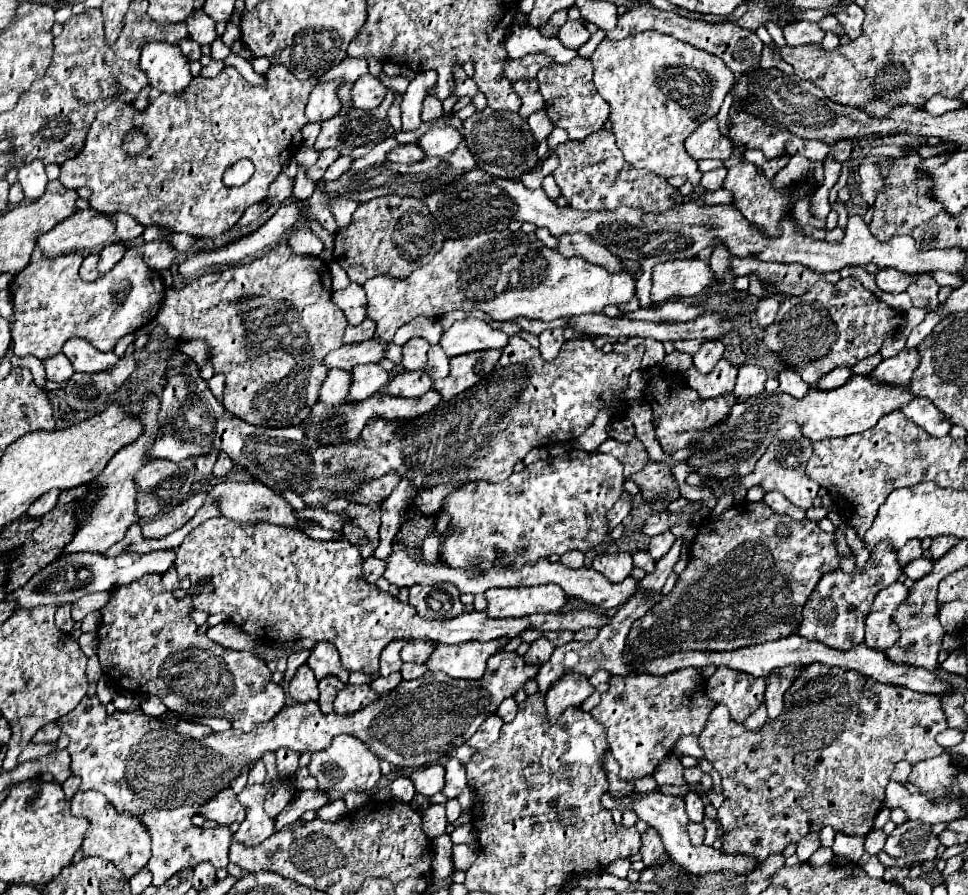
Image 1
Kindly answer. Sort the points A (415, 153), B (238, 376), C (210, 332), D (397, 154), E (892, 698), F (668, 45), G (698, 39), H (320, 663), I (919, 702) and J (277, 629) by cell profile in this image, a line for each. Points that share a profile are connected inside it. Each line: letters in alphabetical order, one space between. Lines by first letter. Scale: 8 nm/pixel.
A D
B C
E I
F
G
H
J

